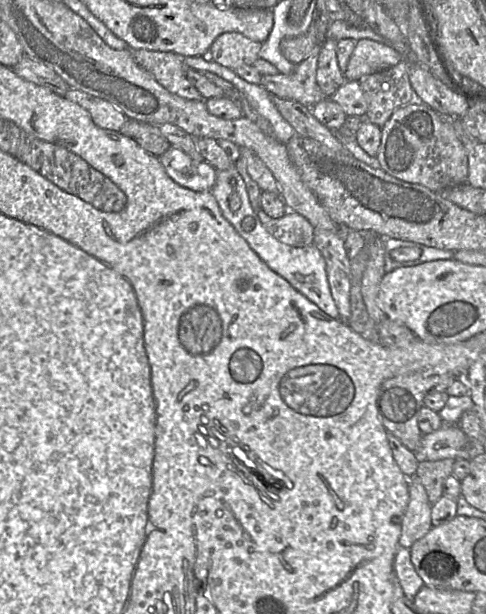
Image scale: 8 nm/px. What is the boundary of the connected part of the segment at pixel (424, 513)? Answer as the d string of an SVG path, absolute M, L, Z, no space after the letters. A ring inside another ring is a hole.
M417 477L409 478L409 502L401 522L399 546L410 548L432 528L431 506Z

